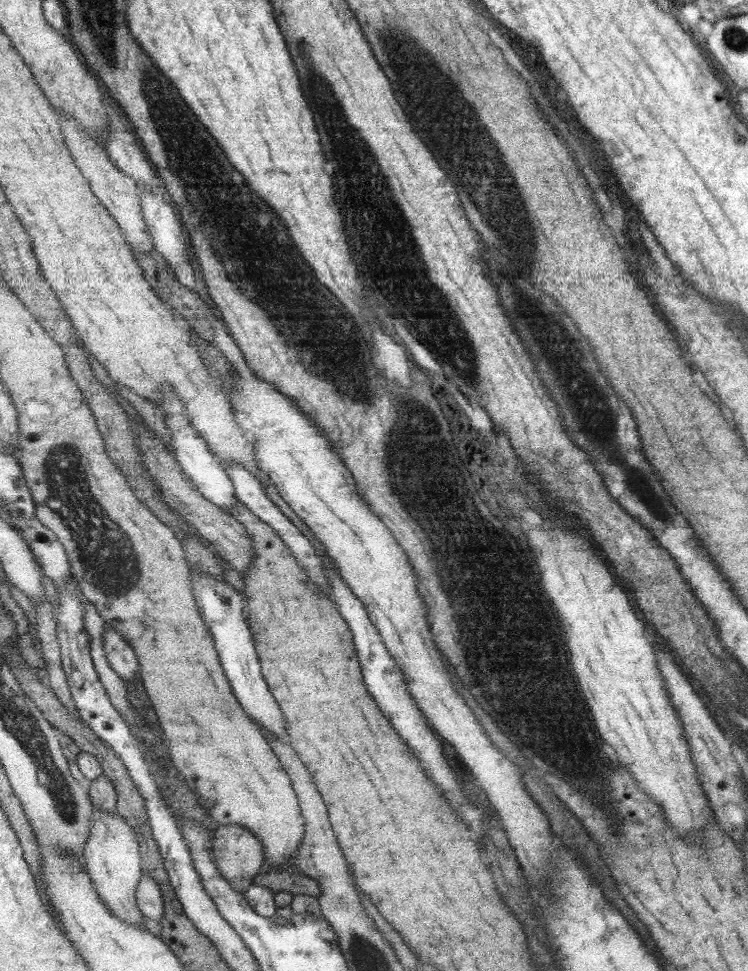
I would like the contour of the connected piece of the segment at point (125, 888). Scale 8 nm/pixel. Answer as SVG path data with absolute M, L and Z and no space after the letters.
M102 808L94 811L94 825L91 829L91 838L82 845L80 852L85 859L86 871L90 873L94 888L97 888L99 896L105 900L106 907L124 920L127 924L134 924L143 930L147 930L145 916L141 912L137 893L144 877L142 871L142 853L138 836L131 825L118 813L105 812Z

